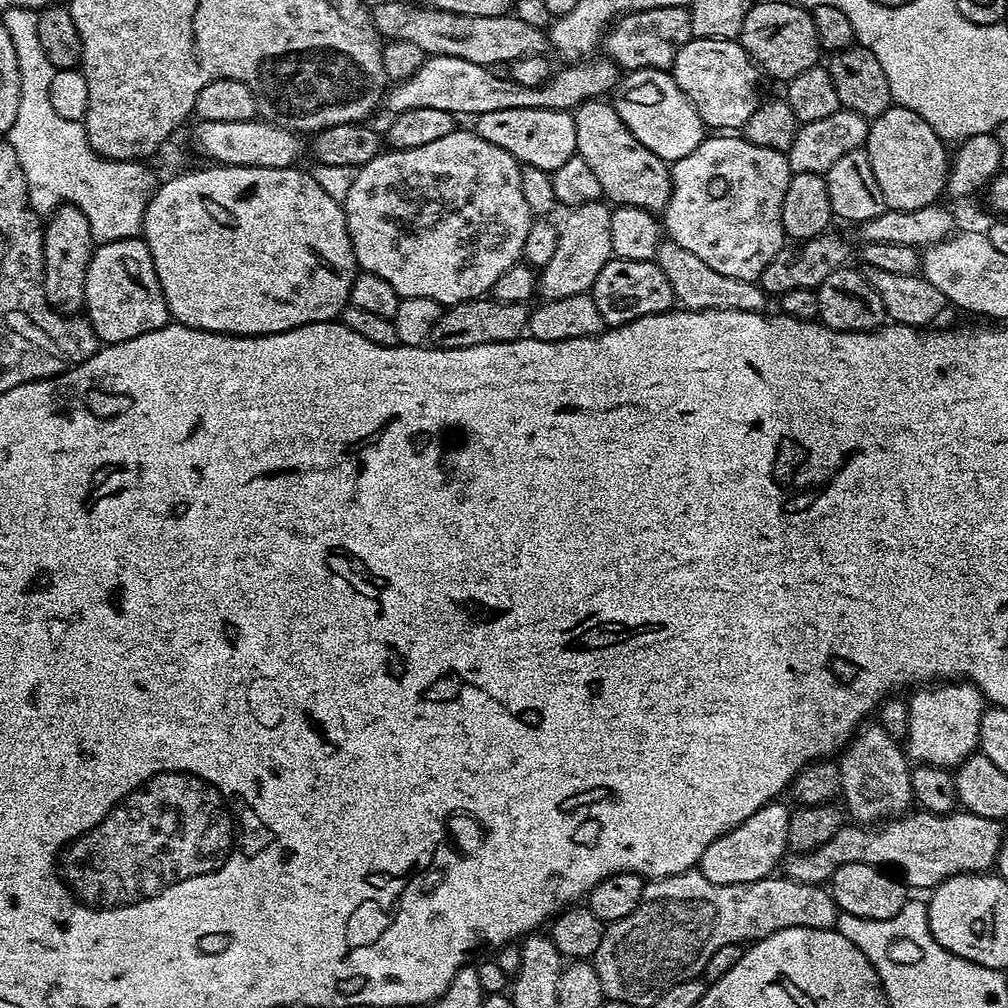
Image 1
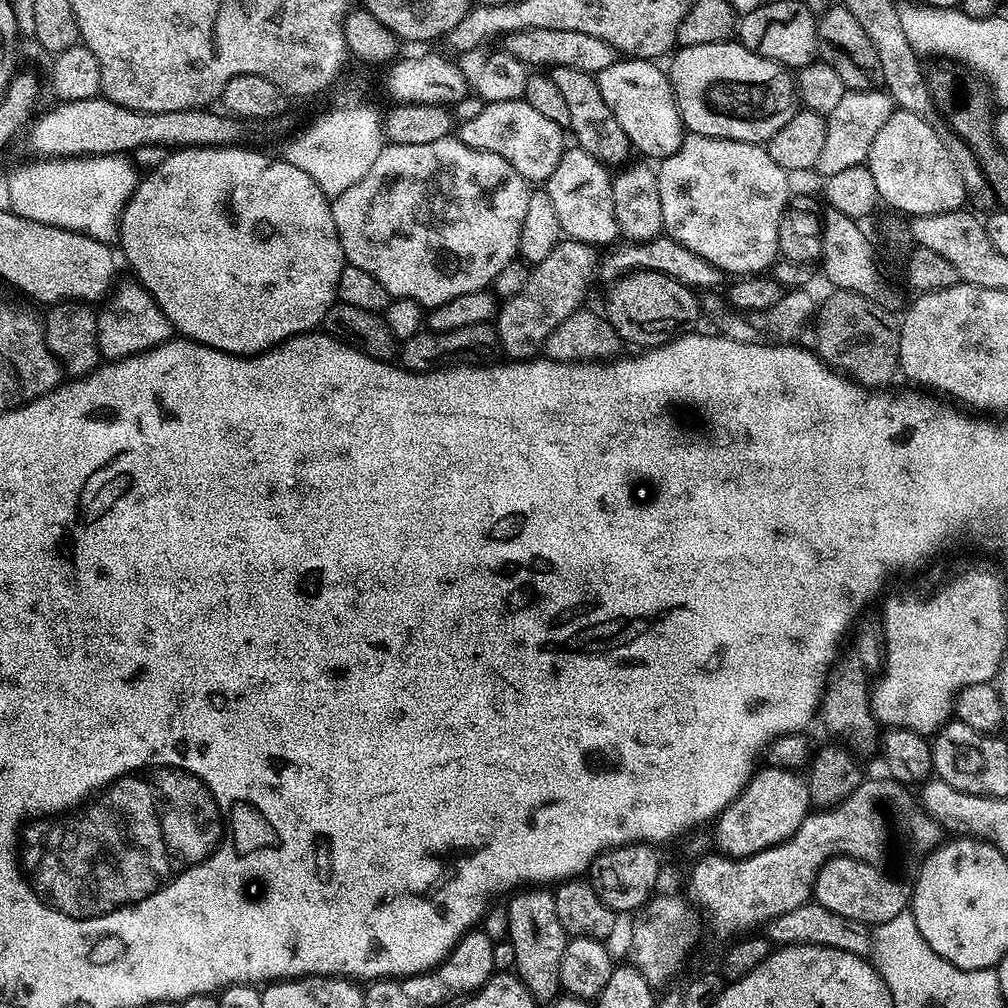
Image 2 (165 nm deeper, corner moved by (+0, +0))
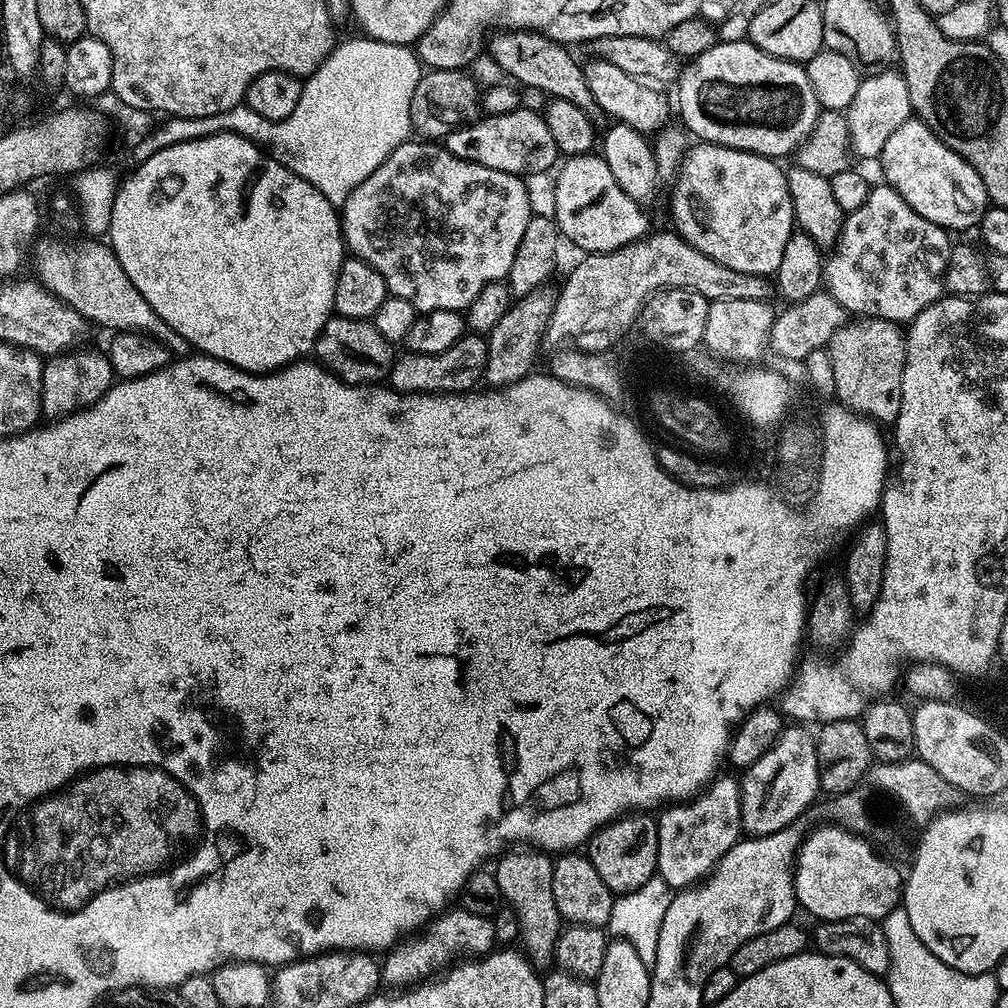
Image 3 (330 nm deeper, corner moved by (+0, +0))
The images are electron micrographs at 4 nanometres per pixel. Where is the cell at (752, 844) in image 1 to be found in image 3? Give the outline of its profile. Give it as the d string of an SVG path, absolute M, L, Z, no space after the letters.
M804 726L785 727L775 746L766 750L766 754L762 754L762 758L758 758L758 762L754 762L743 773L740 783L743 831L753 836L765 836L791 828L820 795L815 735Z

